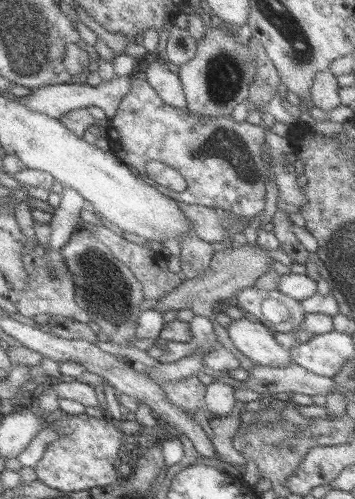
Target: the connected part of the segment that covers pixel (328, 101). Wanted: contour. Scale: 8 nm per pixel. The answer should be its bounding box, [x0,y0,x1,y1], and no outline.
[308,70,339,119]

